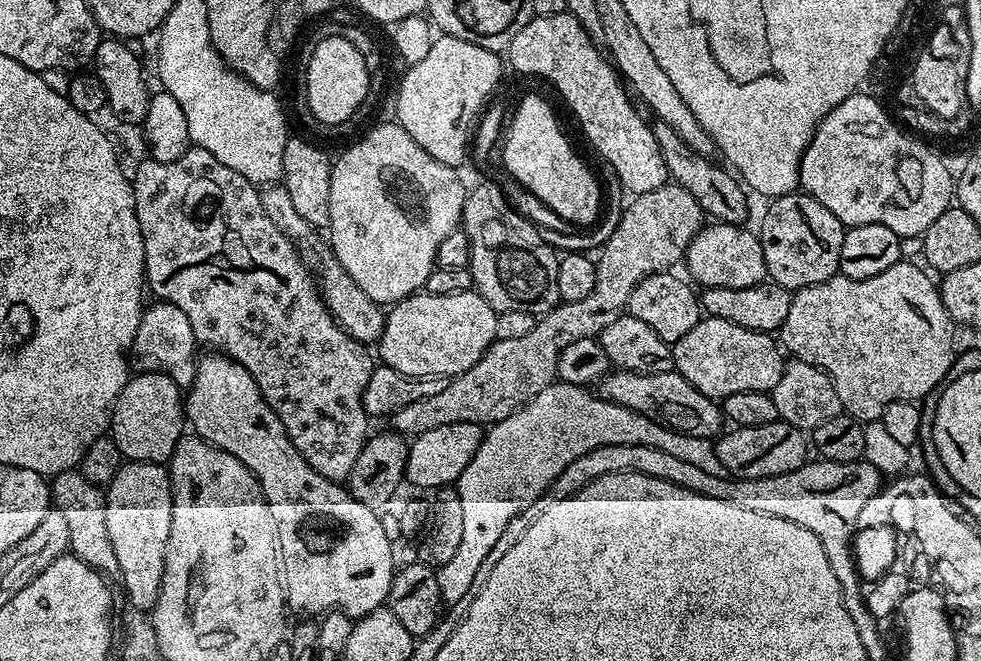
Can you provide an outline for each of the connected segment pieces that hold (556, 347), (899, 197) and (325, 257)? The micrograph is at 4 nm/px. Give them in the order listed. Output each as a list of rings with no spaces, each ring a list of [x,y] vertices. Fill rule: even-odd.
[[[673,182],[662,185],[658,190],[650,190],[641,196],[632,196],[629,199],[628,209],[620,216],[620,221],[612,228],[612,233],[608,236],[608,241],[604,244],[604,249],[600,252],[600,260],[595,261],[596,265],[596,285],[586,298],[581,300],[569,300],[561,302],[552,308],[544,316],[539,317],[530,330],[530,334],[525,334],[523,338],[506,338],[505,340],[493,340],[491,346],[462,374],[451,377],[448,385],[443,390],[438,390],[438,394],[430,394],[430,398],[418,398],[418,402],[410,402],[410,406],[402,406],[390,417],[391,427],[399,435],[405,438],[415,438],[426,434],[426,430],[434,430],[438,426],[450,426],[453,422],[474,422],[481,426],[491,426],[497,424],[499,420],[504,420],[510,414],[514,414],[518,409],[531,402],[542,390],[546,390],[557,379],[556,367],[558,358],[570,342],[578,342],[578,338],[599,337],[600,332],[614,318],[618,318],[627,309],[630,290],[642,282],[650,274],[667,272],[675,269],[676,263],[685,259],[690,242],[699,234],[701,228],[705,227],[706,215],[700,208],[693,194],[680,184]]]
[[[853,94],[842,102],[838,102],[838,106],[834,106],[834,110],[830,110],[830,114],[826,114],[826,118],[822,118],[822,122],[817,126],[816,132],[812,135],[802,156],[799,187],[818,202],[822,202],[822,206],[826,206],[826,210],[830,210],[830,214],[834,214],[834,218],[841,220],[848,228],[862,225],[882,225],[889,227],[901,239],[923,235],[930,223],[934,222],[935,218],[944,213],[948,207],[951,207],[954,198],[954,176],[953,173],[951,176],[945,162],[932,149],[916,140],[917,137],[904,131],[894,118],[893,120],[890,118],[881,104],[882,102],[877,98]]]
[[[277,182],[267,185],[260,192],[260,201],[262,202],[262,210],[266,210],[270,222],[274,222],[274,226],[278,226],[278,230],[282,230],[282,234],[289,236],[292,243],[296,245],[300,259],[304,261],[304,265],[312,273],[320,289],[320,295],[324,298],[324,305],[328,308],[328,313],[338,322],[338,326],[351,340],[357,340],[359,344],[365,346],[375,345],[384,329],[385,309],[381,305],[375,304],[362,291],[362,286],[358,286],[354,282],[354,278],[350,278],[350,274],[346,274],[342,270],[338,258],[332,252],[329,241],[319,231],[313,230],[306,222],[306,218],[301,218],[298,210],[294,210],[290,194],[286,194],[283,183]]]

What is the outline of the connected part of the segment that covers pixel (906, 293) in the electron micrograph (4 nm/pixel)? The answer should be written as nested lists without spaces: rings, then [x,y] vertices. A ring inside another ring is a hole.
[[[901,262],[890,266],[890,270],[882,270],[882,274],[874,274],[874,278],[855,280],[837,274],[826,282],[818,282],[818,286],[800,288],[794,293],[786,322],[780,327],[779,343],[789,357],[821,368],[832,379],[847,415],[861,422],[879,420],[890,402],[920,402],[930,390],[940,388],[952,365],[954,321],[942,302],[937,281],[931,278],[919,263]]]

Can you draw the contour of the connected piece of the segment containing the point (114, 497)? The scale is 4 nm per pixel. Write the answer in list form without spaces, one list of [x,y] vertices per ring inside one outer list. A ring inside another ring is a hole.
[[[121,463],[118,474],[106,485],[106,531],[110,533],[110,543],[118,558],[119,579],[124,580],[124,592],[133,609],[145,614],[151,613],[158,602],[162,586],[162,574],[166,566],[166,554],[173,543],[170,538],[172,525],[172,477],[164,464]]]

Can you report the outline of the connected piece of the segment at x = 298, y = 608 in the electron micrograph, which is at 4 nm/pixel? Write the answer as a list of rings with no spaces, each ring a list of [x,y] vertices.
[[[223,354],[204,355],[199,357],[194,382],[186,389],[186,420],[195,435],[215,448],[221,448],[226,454],[234,454],[234,458],[238,458],[238,462],[242,462],[242,466],[246,466],[246,470],[250,470],[260,483],[270,518],[276,527],[287,607],[291,611],[293,608],[296,612],[309,612],[312,618],[330,612],[345,612],[350,617],[359,618],[375,608],[385,607],[398,564],[392,561],[394,541],[386,538],[382,531],[380,516],[355,500],[343,483],[327,480],[315,472],[306,458],[298,454],[278,414],[270,410],[246,366]]]

